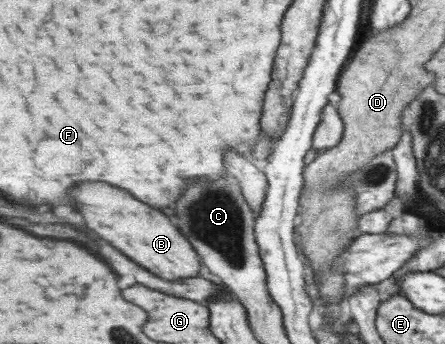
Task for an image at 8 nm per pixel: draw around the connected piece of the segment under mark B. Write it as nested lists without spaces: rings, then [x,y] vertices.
[[[82,184],[82,188],[78,188],[74,196],[78,196],[78,204],[84,218],[88,218],[88,226],[130,260],[138,262],[142,268],[164,280],[200,276],[203,263],[201,256],[189,238],[172,224],[172,220],[164,212],[154,210],[152,206],[136,200],[130,192],[114,188],[110,184]]]

